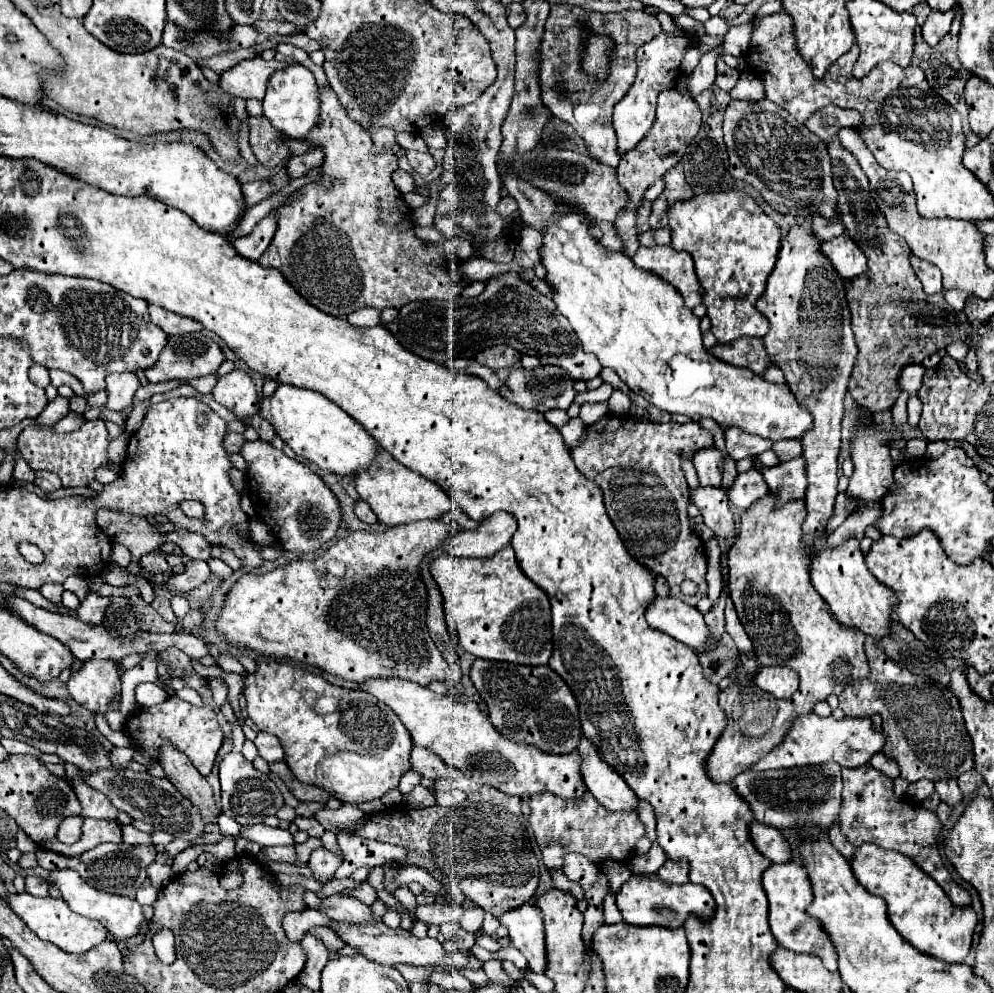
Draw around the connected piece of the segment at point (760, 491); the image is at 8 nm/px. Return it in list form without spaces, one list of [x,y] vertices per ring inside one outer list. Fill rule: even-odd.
[[[755,468],[741,472],[735,482],[729,486],[727,496],[729,502],[735,504],[741,510],[747,510],[747,506],[751,506],[755,500],[763,498],[769,492],[769,486],[765,482],[765,478],[761,476],[761,472],[757,472]]]

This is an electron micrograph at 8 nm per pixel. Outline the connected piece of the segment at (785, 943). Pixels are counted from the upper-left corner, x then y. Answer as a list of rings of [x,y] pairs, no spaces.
[[[797,862],[771,864],[763,872],[763,890],[769,898],[769,926],[777,944],[801,954],[815,954],[821,958],[823,966],[829,970],[837,970],[837,956],[833,954],[833,946],[829,938],[825,938],[819,922],[805,914],[805,906],[813,900],[813,892],[809,886],[809,878],[805,874],[805,866]]]

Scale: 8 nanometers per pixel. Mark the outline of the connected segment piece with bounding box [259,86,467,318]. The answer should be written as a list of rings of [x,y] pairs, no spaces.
[[[331,86],[319,88],[319,114],[321,122],[309,132],[307,142],[313,142],[325,152],[325,162],[321,166],[321,174],[333,178],[333,192],[321,186],[319,182],[305,184],[301,192],[297,192],[289,206],[277,210],[277,232],[271,240],[269,248],[259,258],[259,264],[269,268],[277,268],[283,272],[287,282],[315,308],[345,318],[351,312],[373,306],[373,308],[401,308],[413,300],[451,300],[463,292],[467,284],[459,282],[459,278],[449,270],[449,262],[443,250],[419,240],[413,234],[411,208],[405,204],[401,192],[391,182],[391,174],[399,168],[397,158],[393,154],[373,152],[373,142],[369,132],[357,126],[341,108],[337,94]]]

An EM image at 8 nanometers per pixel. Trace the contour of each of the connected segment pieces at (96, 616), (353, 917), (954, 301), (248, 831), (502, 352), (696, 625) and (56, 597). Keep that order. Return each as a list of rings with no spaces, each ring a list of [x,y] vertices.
[[[89,592],[87,600],[81,602],[81,606],[77,608],[77,618],[81,618],[83,622],[89,622],[89,624],[101,624],[103,616],[105,616],[105,608],[109,604],[111,604],[111,598]]]
[[[333,894],[323,898],[323,904],[319,906],[319,912],[323,912],[325,916],[329,916],[331,920],[339,920],[339,922],[367,922],[371,916],[371,908],[365,906],[363,902],[351,898],[351,896],[343,896],[343,894]]]
[[[947,290],[943,296],[945,296],[945,300],[947,300],[955,310],[963,310],[963,304],[965,304],[965,300],[967,300],[967,294],[965,294],[965,292],[961,292],[961,290]]]
[[[255,824],[243,830],[243,836],[257,842],[259,846],[291,846],[293,844],[293,836],[287,830],[281,828],[269,828],[265,824]]]
[[[493,346],[479,352],[477,362],[483,366],[489,366],[491,370],[499,370],[499,368],[515,366],[521,360],[521,356],[523,354],[519,350],[511,350],[511,346]]]
[[[655,598],[645,610],[649,626],[673,636],[693,650],[703,650],[709,638],[703,614],[679,598]]]
[[[51,582],[51,584],[43,584],[41,588],[39,588],[39,592],[47,598],[47,600],[51,600],[51,602],[61,602],[61,594],[65,592],[65,588],[63,588],[63,584],[55,584],[55,582]]]

